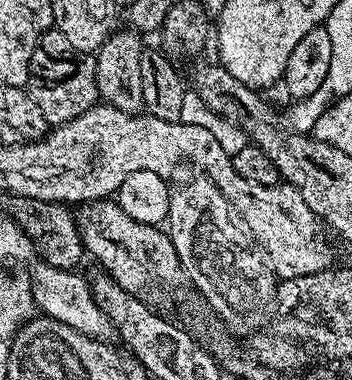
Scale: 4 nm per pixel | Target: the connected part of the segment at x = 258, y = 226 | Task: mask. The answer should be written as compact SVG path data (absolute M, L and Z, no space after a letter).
M96 105L81 117L58 124L50 134L51 143L47 143L47 151L34 143L31 143L31 151L27 151L27 163L35 163L39 155L47 155L47 159L43 159L47 175L39 175L39 171L35 171L35 183L23 183L21 198L82 205L93 199L114 196L131 173L147 170L163 175L171 163L188 159L203 170L200 172L206 178L215 182L217 189L221 189L231 203L231 210L261 248L268 267L280 280L321 273L332 266L331 247L323 236L324 228L298 189L284 181L270 187L256 185L241 177L241 173L233 169L231 156L221 149L220 142L208 129L183 122L161 121L146 113L127 114L112 106Z

